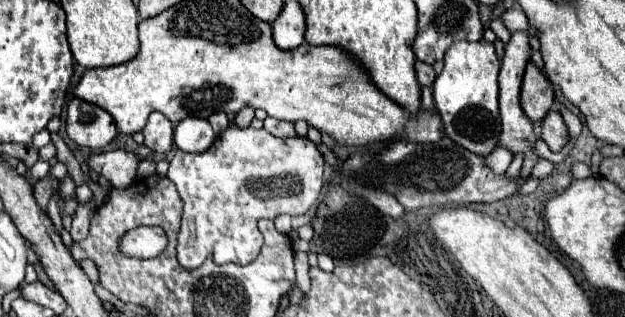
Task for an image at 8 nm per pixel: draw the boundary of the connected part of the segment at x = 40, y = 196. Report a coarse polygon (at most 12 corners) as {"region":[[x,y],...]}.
{"region":[[47,176],[33,186],[36,202],[47,214],[47,204],[59,180]]}

